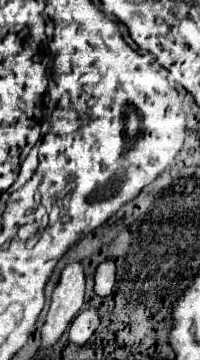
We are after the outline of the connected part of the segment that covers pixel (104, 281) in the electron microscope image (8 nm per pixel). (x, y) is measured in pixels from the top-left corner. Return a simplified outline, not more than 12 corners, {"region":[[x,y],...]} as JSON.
{"region":[[113,260],[100,264],[94,277],[94,291],[100,297],[111,294],[116,282]]}

